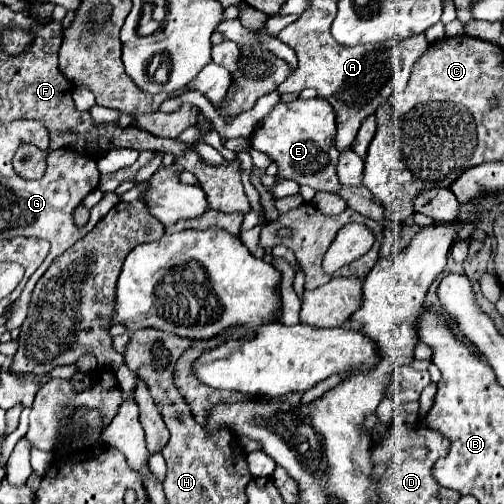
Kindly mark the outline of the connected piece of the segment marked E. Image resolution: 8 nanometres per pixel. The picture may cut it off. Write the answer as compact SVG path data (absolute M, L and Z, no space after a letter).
M296 99L292 103L278 103L274 111L264 117L254 129L252 145L264 151L278 163L280 179L294 179L316 191L338 193L340 181L336 175L338 149L336 149L336 115L326 99Z

